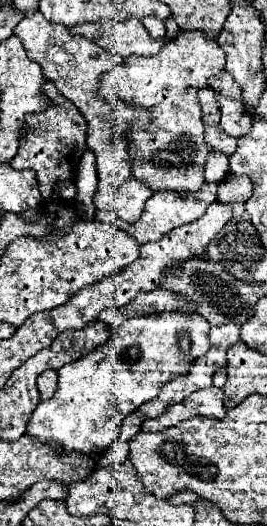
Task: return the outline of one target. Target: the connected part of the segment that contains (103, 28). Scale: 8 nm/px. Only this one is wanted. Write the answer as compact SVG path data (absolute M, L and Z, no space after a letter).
M101 19L97 23L75 25L75 27L71 27L71 33L83 35L83 37L91 39L93 43L97 43L99 47L113 51L121 57L129 57L129 55L149 57L149 55L155 55L163 47L163 41L153 39L145 31L145 27L139 19L127 19L123 23L111 21L111 19Z

